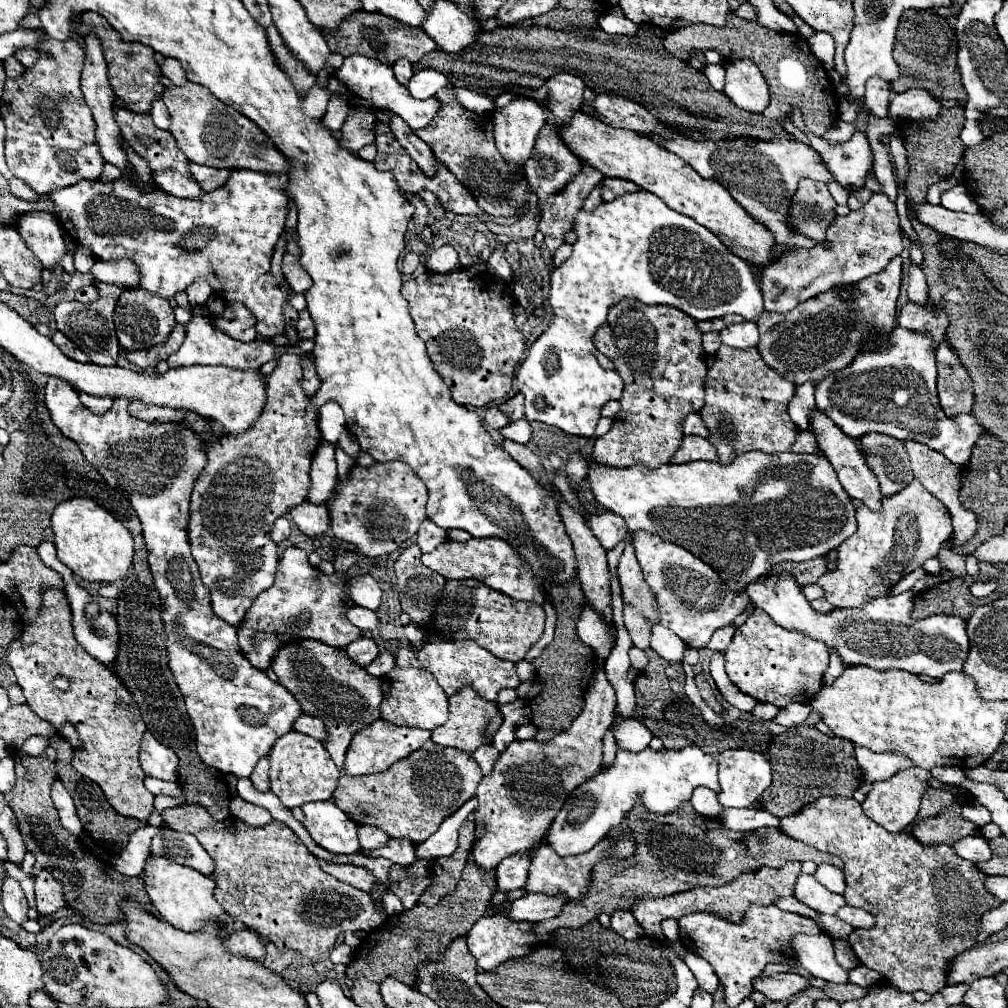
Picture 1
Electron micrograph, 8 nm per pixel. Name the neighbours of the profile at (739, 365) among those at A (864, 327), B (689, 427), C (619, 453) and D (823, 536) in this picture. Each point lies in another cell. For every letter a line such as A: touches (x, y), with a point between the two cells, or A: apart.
A: touches (773, 368)
B: touches (704, 424)
C: touches (704, 391)
D: touches (752, 451)

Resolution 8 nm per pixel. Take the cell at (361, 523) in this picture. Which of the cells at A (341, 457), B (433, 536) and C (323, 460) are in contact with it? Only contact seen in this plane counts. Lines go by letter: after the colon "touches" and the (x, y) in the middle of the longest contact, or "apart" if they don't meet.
A: touches (348, 474)
B: touches (420, 525)
C: touches (333, 492)

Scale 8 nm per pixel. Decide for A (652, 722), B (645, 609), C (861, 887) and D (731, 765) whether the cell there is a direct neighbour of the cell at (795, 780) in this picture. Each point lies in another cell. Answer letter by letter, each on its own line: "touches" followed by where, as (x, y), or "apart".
A: touches (769, 746)
B: apart
C: touches (814, 801)
D: touches (771, 775)

